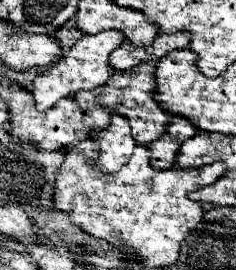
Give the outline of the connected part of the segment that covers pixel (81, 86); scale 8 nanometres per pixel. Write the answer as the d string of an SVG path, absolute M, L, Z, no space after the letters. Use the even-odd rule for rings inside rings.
M105 30L105 32L93 34L93 36L87 34L81 40L77 40L65 58L55 62L47 72L39 74L33 80L31 94L35 98L35 108L49 110L55 106L57 100L73 96L77 90L93 90L93 88L105 84L111 76L111 66L107 64L107 58L123 42L125 42L123 32L115 32L115 30Z

